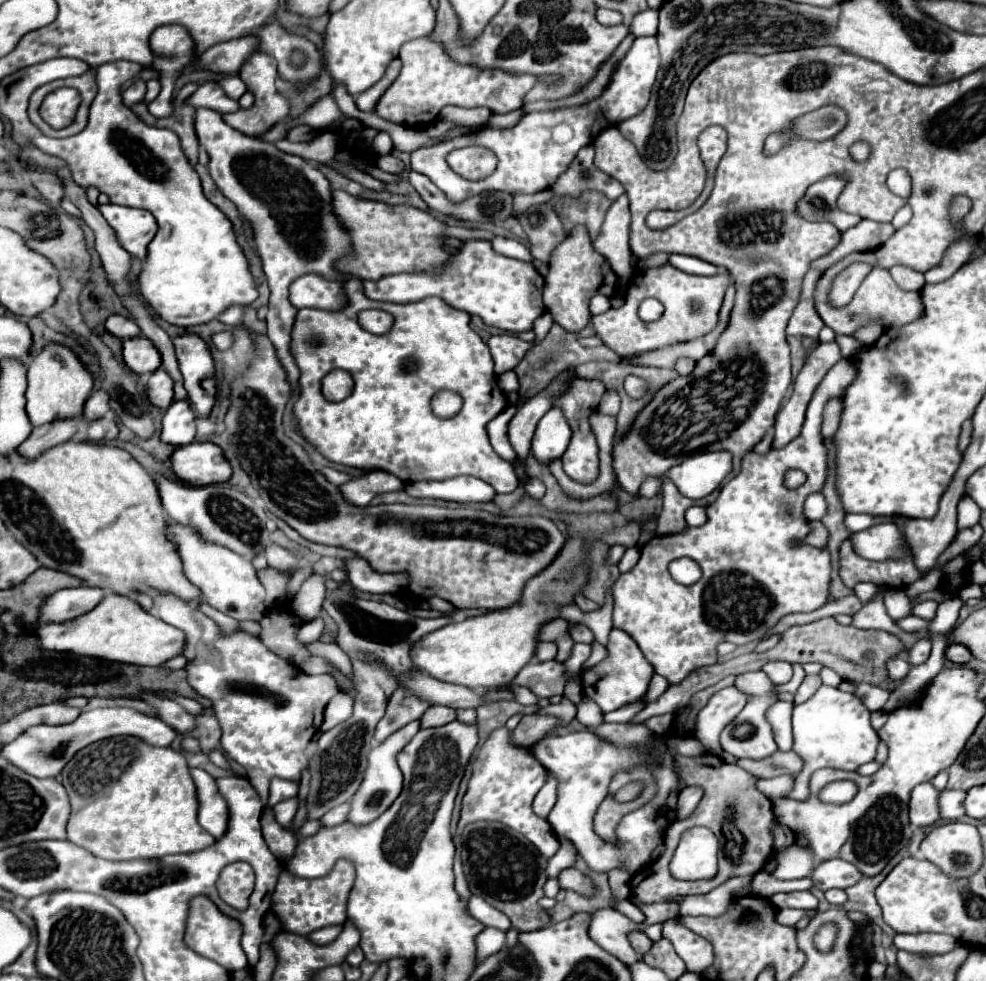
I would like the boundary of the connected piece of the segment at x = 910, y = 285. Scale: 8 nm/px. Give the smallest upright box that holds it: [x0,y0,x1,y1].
[890,266,924,290]

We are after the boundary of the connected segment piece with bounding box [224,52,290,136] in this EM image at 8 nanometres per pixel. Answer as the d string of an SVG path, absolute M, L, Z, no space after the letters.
M266 52L254 54L252 58L249 58L243 64L239 73L240 78L246 84L246 88L254 94L254 106L248 108L248 110L236 110L232 114L224 114L224 120L232 128L240 130L246 136L258 136L258 134L266 132L276 122L282 122L288 116L288 112L290 112L290 100L284 94L276 92L276 86L274 86L274 80L276 80L276 60L270 54L266 54Z

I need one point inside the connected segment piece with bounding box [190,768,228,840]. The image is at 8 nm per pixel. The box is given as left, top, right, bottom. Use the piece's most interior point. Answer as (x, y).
(213, 817)

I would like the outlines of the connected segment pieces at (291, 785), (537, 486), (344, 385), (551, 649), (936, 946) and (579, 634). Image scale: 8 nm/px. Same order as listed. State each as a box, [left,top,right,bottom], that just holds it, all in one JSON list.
[[268,778,300,806],[524,478,546,500],[322,370,352,402],[535,642,558,662],[894,934,958,954],[570,624,594,644]]

